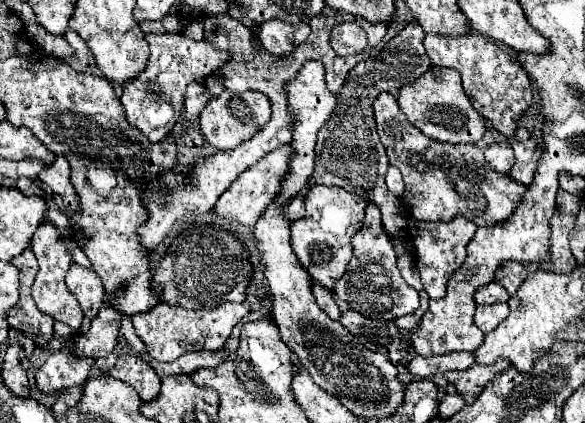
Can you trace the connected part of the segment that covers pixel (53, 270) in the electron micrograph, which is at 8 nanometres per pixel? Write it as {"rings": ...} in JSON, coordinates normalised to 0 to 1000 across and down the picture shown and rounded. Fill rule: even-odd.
{"rings":[[[87,527],[70,532],[60,546],[60,556],[56,556],[53,589],[56,589],[56,598],[60,598],[63,617],[67,617],[67,641],[63,641],[60,669],[53,678],[53,702],[60,707],[63,726],[74,740],[87,745],[97,759],[115,764],[121,778],[135,778],[138,764],[142,764],[142,740],[138,740],[138,726],[135,726],[132,707],[111,678],[111,645],[115,645],[115,636],[121,626],[121,598],[111,589],[108,565],[104,565],[104,551]]]}

